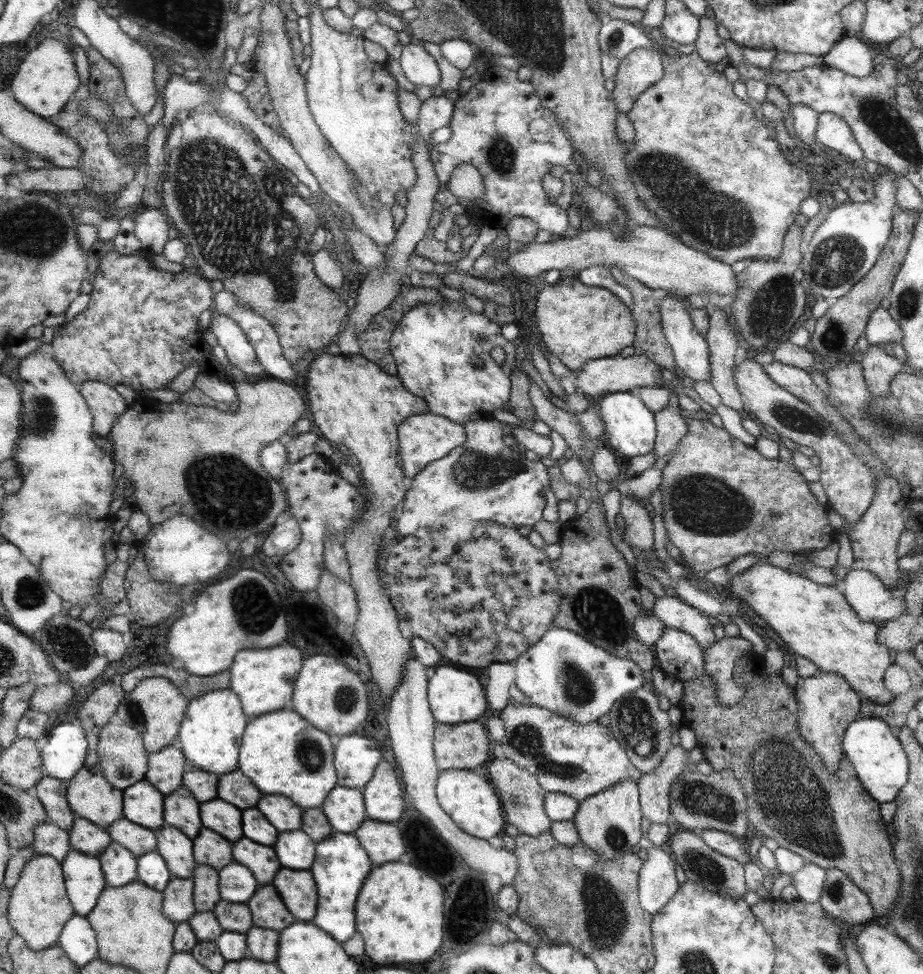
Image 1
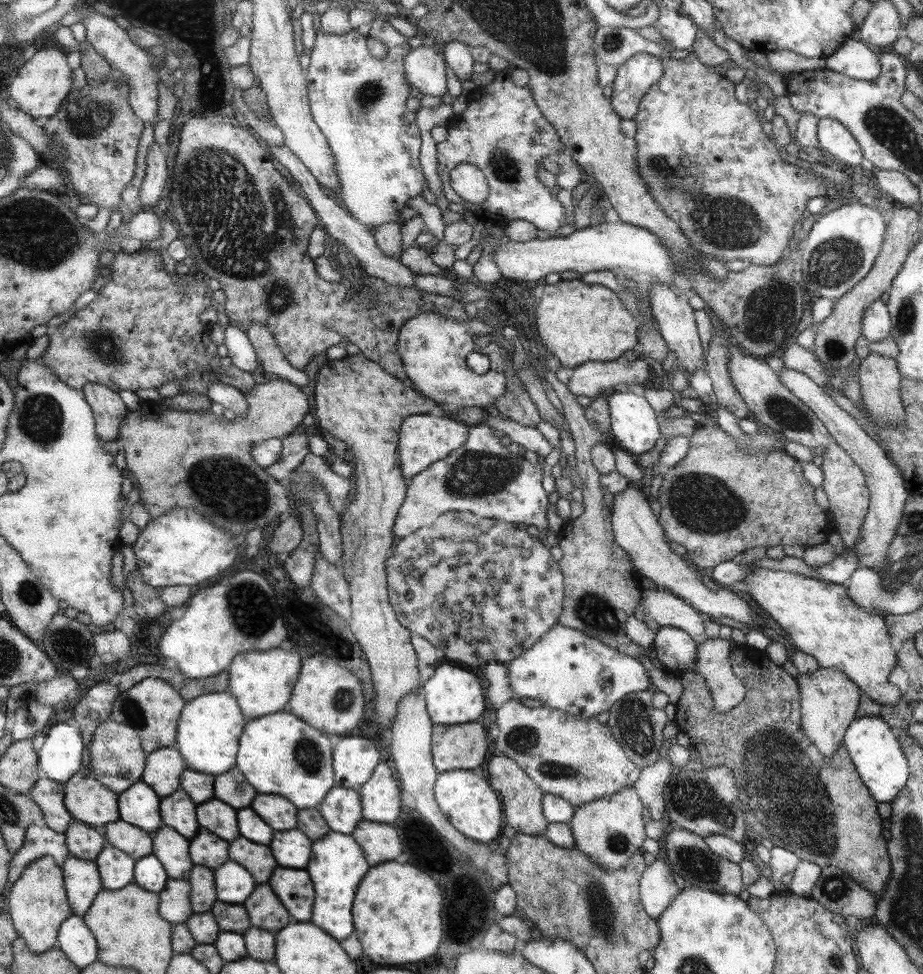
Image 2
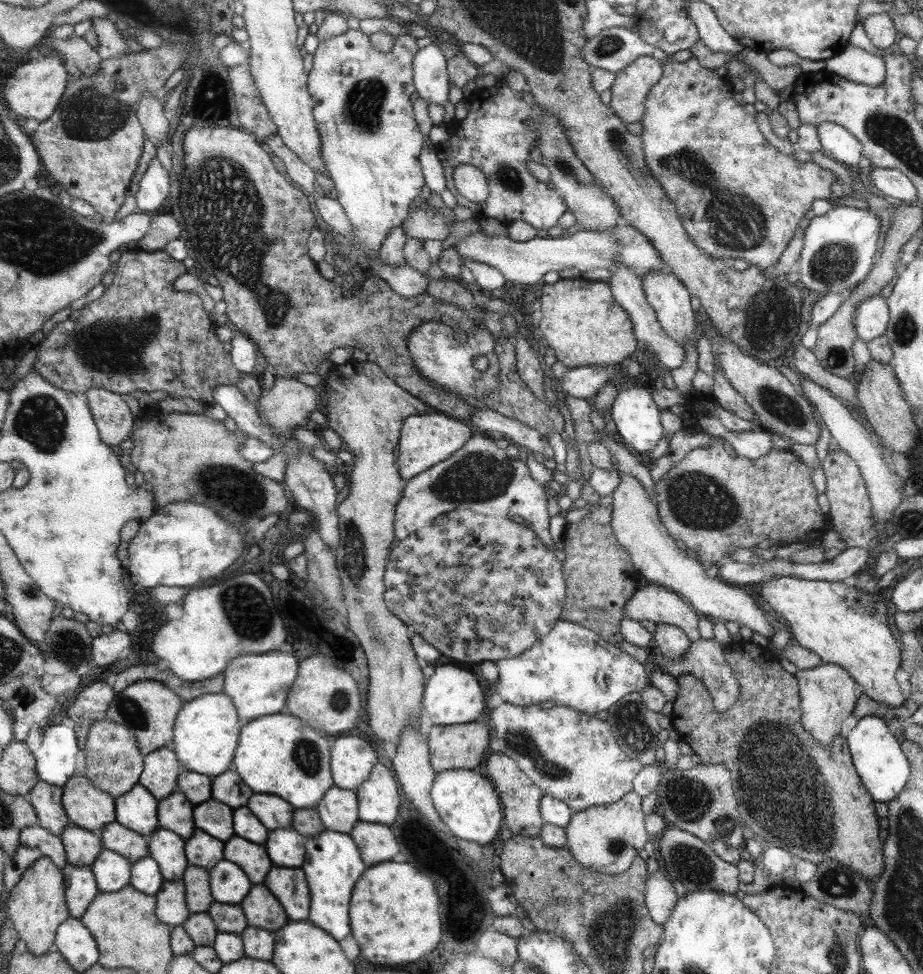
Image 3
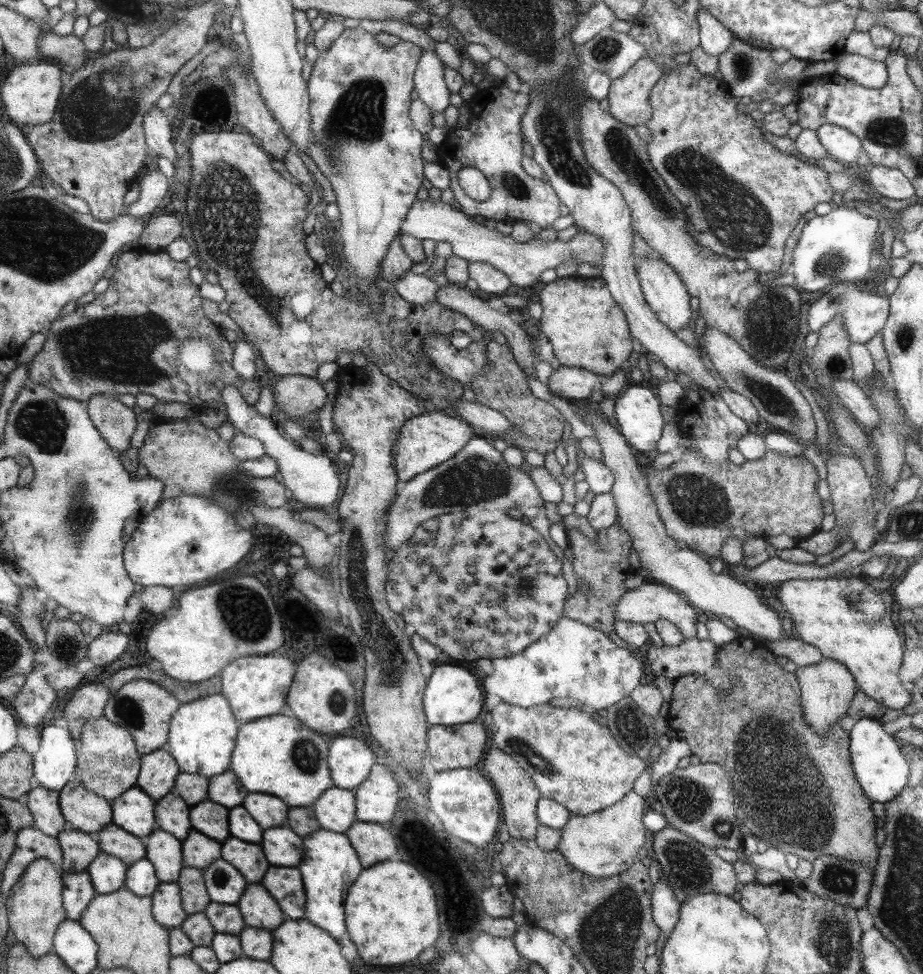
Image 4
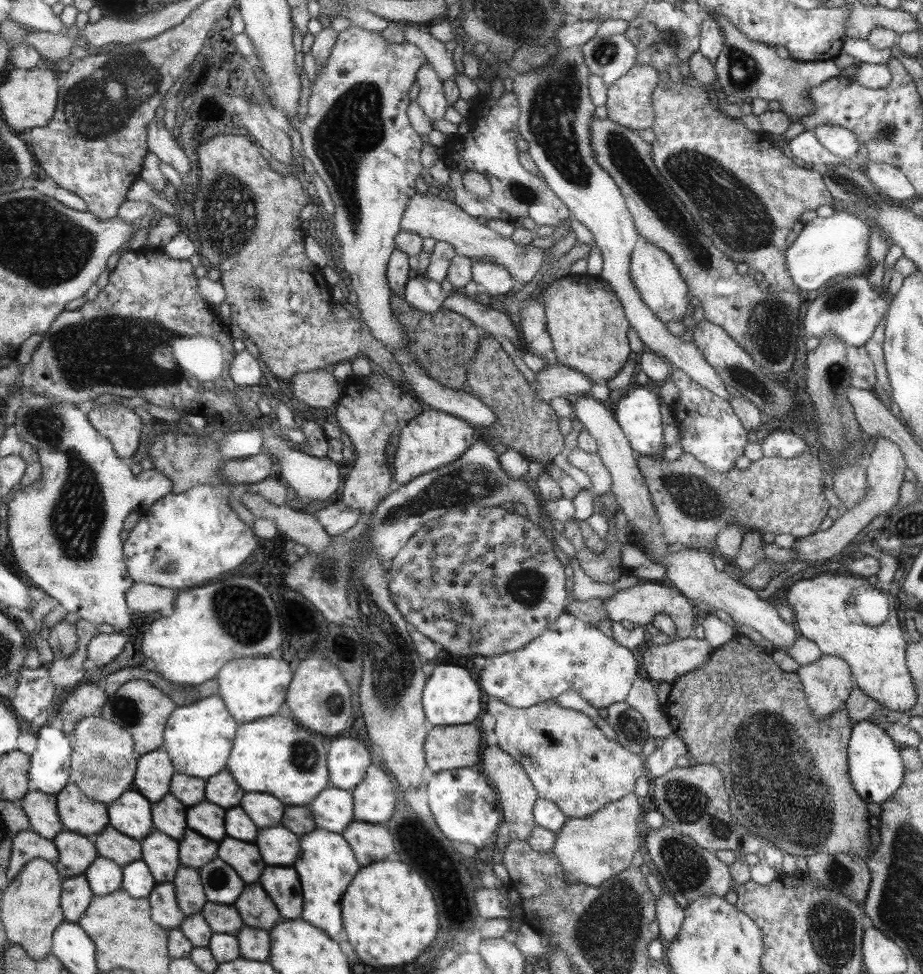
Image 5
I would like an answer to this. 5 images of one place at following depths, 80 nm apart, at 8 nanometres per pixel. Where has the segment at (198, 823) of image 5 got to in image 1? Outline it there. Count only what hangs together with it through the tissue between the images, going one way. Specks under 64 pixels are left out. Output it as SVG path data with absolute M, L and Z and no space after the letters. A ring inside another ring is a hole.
M214 799L199 804L199 817L202 826L219 833L225 840L235 843L241 839L241 810L227 801Z

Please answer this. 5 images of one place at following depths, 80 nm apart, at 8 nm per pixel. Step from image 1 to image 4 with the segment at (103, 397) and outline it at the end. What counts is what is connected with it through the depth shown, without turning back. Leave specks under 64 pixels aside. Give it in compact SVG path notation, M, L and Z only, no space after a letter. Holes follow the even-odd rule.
M112 394L93 395L88 403L88 411L101 435L119 452L129 447L136 421L131 408L116 400Z

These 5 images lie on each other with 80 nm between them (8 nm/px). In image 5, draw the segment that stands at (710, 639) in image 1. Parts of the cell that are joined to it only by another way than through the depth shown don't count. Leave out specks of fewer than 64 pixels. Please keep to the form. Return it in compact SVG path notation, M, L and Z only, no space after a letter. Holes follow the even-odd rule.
M641 582L631 588L618 590L611 597L604 599L604 607L608 612L608 619L613 622L643 627L647 622L651 623L656 614L666 614L676 625L675 638L684 639L693 634L693 608L687 597L678 590L665 587L658 582Z

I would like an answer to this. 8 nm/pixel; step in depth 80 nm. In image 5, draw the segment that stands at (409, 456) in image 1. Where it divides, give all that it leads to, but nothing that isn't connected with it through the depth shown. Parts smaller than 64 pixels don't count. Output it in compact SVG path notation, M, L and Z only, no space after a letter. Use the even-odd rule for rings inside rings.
M425 408L419 416L411 419L401 433L398 434L396 453L393 456L393 479L392 490L408 483L410 480L435 471L444 464L452 463L463 454L473 441L473 430L466 422L461 422L460 417L451 416L431 408Z

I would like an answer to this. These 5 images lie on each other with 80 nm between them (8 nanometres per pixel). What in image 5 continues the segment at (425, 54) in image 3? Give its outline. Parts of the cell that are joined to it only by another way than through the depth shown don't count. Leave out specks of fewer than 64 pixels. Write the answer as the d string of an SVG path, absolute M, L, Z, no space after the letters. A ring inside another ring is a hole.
M425 62L416 74L416 82L419 87L419 93L416 98L416 104L423 110L426 118L432 122L439 120L445 114L448 108L448 102L445 101L444 88L437 73L433 67Z

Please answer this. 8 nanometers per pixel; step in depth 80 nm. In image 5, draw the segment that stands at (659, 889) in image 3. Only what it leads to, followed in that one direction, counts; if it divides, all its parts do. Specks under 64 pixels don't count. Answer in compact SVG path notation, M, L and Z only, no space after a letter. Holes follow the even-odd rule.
M662 888L657 898L656 910L659 939L668 943L683 924L683 909L675 903L673 893Z

